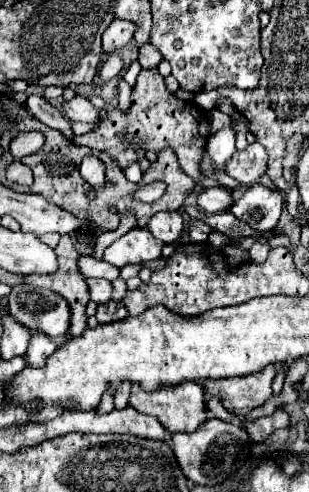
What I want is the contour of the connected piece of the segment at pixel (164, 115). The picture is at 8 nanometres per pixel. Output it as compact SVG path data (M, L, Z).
M141 69L137 75L137 85L131 93L129 113L121 113L121 111L107 113L107 117L103 117L101 123L97 125L97 131L91 131L87 135L77 135L73 143L107 151L117 165L135 163L137 155L145 153L147 149L153 149L159 153L165 147L173 147L179 157L181 169L187 175L191 175L195 181L199 181L203 177L199 173L199 161L201 161L207 139L209 139L207 115L203 111L193 109L193 105L179 101L173 93L169 93L157 69Z

